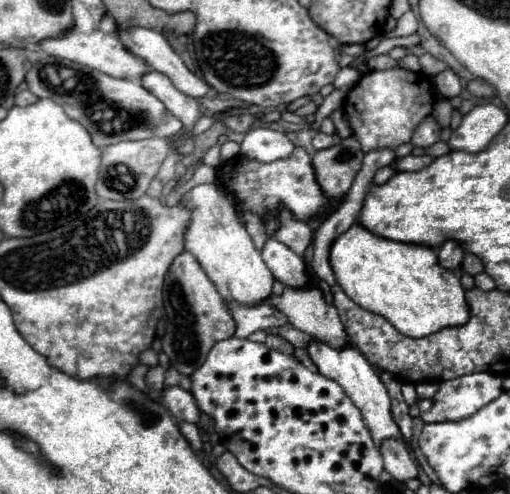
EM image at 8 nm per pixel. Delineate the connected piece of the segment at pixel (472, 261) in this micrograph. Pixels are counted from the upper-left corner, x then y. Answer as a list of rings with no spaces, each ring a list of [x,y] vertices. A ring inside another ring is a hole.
[[[466,254],[466,256],[464,256],[464,260],[462,260],[462,268],[464,268],[470,276],[476,276],[476,274],[480,274],[480,272],[484,270],[480,258],[474,256],[474,254]]]

